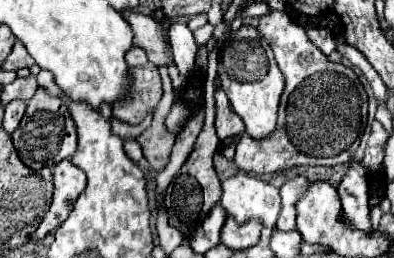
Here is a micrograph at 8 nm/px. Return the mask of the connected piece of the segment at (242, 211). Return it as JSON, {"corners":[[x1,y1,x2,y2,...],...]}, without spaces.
{"corners":[[244,174,222,182,220,202,224,210,236,218,238,224,260,220,264,228,274,228,280,214,278,188]]}

